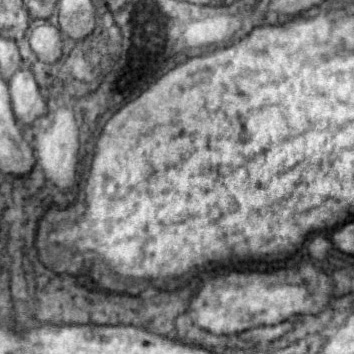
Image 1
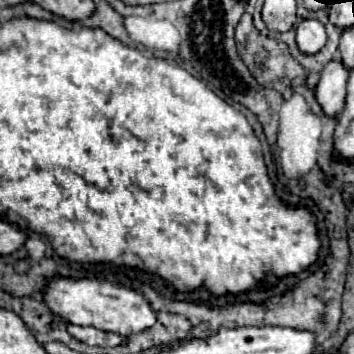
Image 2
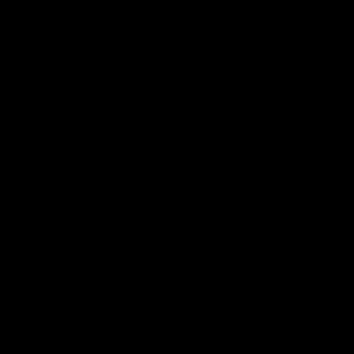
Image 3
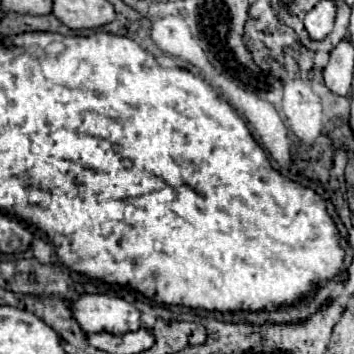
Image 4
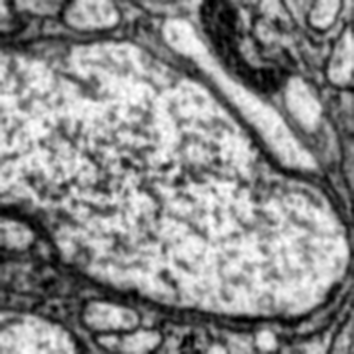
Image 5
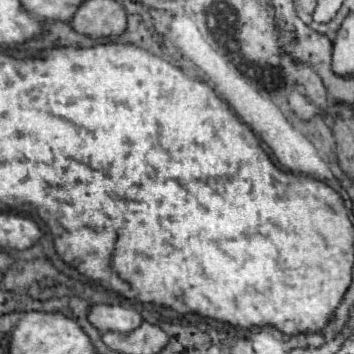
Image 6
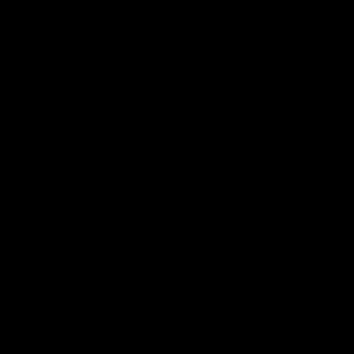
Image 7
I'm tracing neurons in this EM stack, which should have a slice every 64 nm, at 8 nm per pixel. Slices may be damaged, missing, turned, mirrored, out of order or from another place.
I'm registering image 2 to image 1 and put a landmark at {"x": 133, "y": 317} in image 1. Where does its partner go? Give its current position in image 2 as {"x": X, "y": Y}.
{"x": 220, "y": 317}

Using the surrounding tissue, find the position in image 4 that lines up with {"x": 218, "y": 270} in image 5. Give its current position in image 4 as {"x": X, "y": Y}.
{"x": 218, "y": 270}

